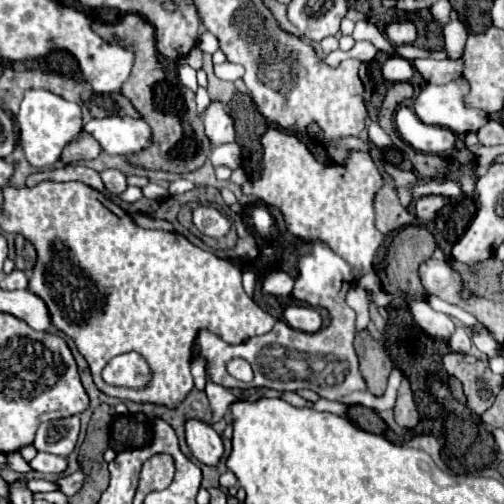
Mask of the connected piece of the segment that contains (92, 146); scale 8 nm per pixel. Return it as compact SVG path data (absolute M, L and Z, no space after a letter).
M80 133L80 139L70 143L64 153L62 153L62 161L64 165L70 165L70 163L78 163L78 161L90 161L90 159L96 159L98 155L102 153L100 149L100 143L88 135L88 133Z

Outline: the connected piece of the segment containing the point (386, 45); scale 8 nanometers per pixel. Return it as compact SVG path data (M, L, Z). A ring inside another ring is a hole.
M358 21L352 37L354 37L356 41L366 39L366 41L370 41L376 49L380 49L380 51L384 51L384 53L388 51L388 55L398 55L398 53L394 51L394 45L388 41L388 37L386 37L374 23L370 23L370 21Z

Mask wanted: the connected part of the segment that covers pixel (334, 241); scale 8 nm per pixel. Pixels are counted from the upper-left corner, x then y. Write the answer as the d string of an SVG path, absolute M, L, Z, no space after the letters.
M268 129L262 135L264 171L260 181L244 183L242 191L256 195L266 205L282 211L290 233L304 241L320 239L330 245L336 255L347 256L351 264L363 265L357 280L374 270L376 251L384 243L384 235L374 225L374 195L384 179L368 153L350 153L346 165L322 165L314 159L306 145L290 145L290 135L280 129Z

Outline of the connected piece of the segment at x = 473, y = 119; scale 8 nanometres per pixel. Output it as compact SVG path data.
M458 77L444 85L428 83L414 101L414 111L428 125L446 127L456 135L476 133L486 125L488 115L478 109L466 109L462 97L468 93L468 81Z

